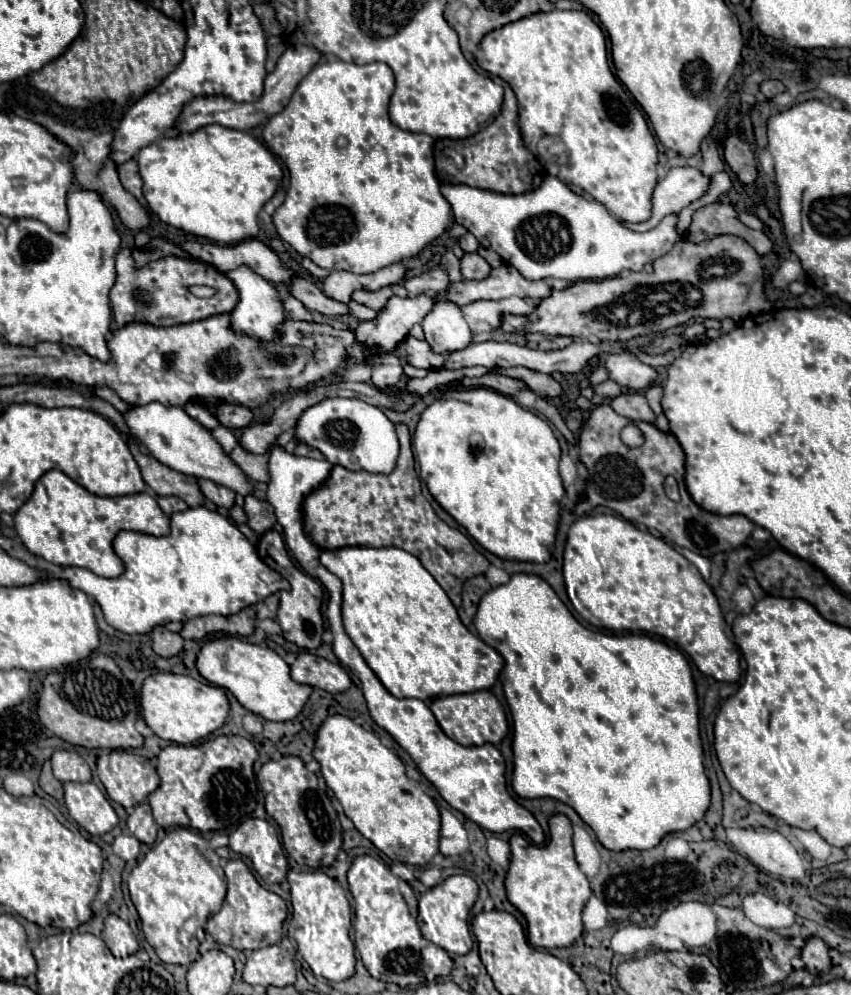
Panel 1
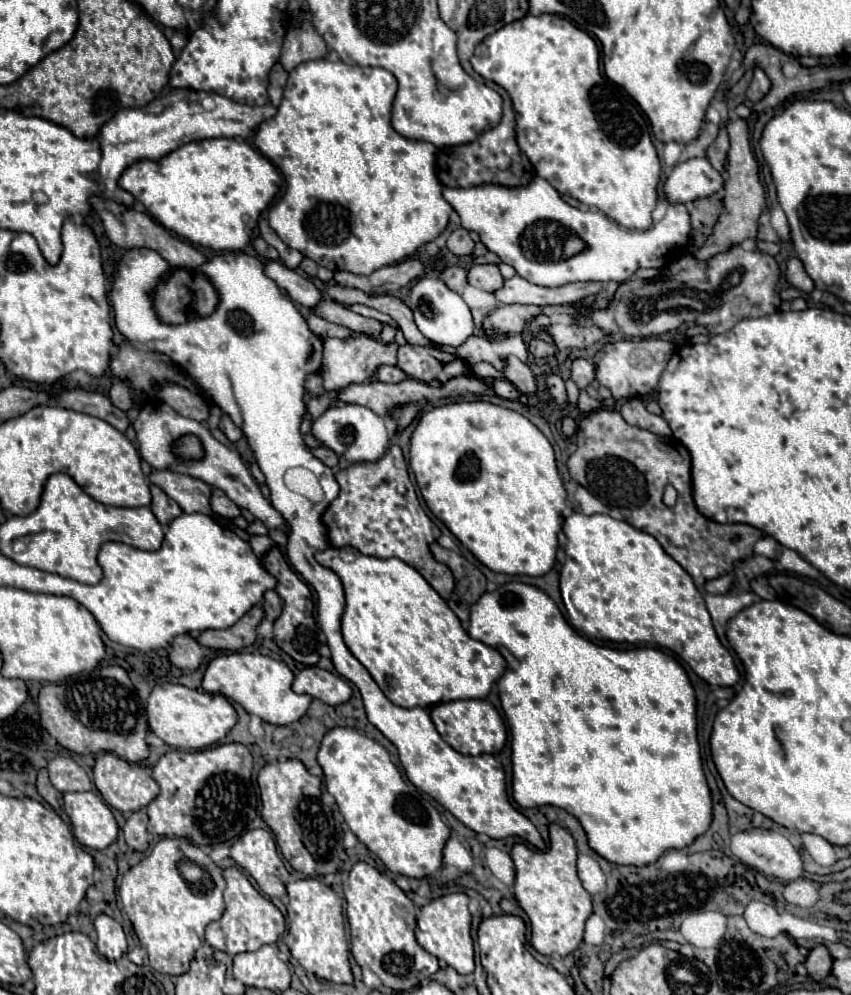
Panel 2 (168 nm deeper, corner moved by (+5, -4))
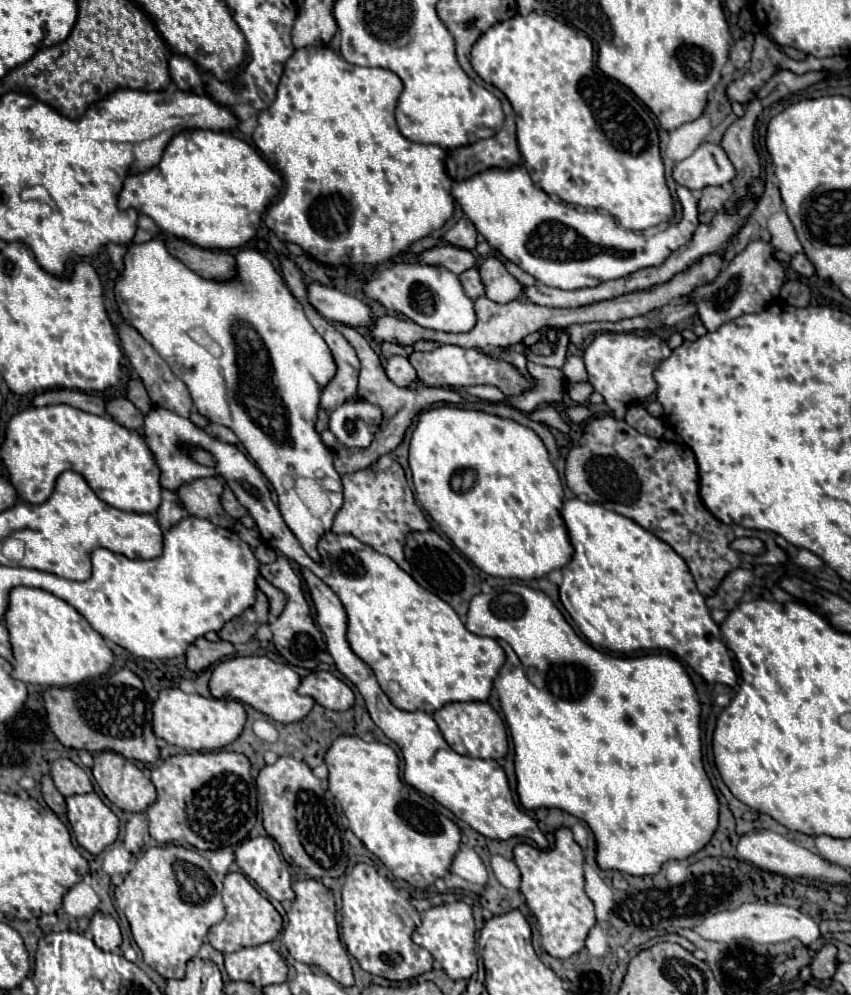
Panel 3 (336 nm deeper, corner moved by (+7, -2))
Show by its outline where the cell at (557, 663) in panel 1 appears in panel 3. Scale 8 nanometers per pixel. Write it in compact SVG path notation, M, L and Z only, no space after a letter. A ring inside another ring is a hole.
M508 583L504 587L494 589L492 593L476 595L470 601L466 627L474 635L496 639L508 653L506 665L500 669L498 677L494 679L494 688L498 692L501 710L514 741L516 792L520 805L524 809L556 807L586 821L596 837L596 861L600 869L616 869L628 875L654 875L660 871L664 861L686 859L688 855L700 851L710 841L712 833L718 827L718 799L702 765L702 743L700 743L700 727L698 727L700 703L696 697L696 689L678 659L670 655L642 655L642 657L606 655L576 635L576 631L566 623L564 615L558 611L558 607L552 603L552 599L546 593L530 589L520 583Z

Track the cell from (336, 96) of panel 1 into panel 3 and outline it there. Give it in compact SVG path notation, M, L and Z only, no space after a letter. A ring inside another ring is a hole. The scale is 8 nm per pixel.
M324 45L320 47L306 47L306 49L298 49L294 51L294 55L290 57L290 61L286 63L284 75L280 77L278 83L278 93L276 93L276 101L258 113L258 125L254 129L254 143L260 149L260 153L268 159L268 163L284 177L286 181L286 191L284 197L270 205L268 213L266 213L266 227L282 241L290 241L300 245L310 257L314 257L318 263L322 265L344 265L344 267L354 267L354 265L380 265L388 259L392 259L394 255L406 251L412 243L420 241L422 237L430 235L432 231L440 229L454 213L454 199L450 195L450 185L452 181L448 179L446 171L444 171L444 149L440 149L438 145L424 145L424 143L414 143L410 139L406 139L394 121L394 109L396 109L396 101L402 93L402 81L396 73L388 71L388 69L380 69L380 67L356 67L350 65L348 61L344 61L340 55L336 55L330 49L324 49Z

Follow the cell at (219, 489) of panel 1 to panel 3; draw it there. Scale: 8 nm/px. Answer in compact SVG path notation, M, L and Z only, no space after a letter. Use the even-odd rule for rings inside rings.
M224 487L224 493L222 493L222 497L220 497L220 505L224 507L224 511L230 515L230 517L234 517L234 519L240 519L240 517L244 517L248 511L238 503L238 499L234 497L234 493L228 489L228 487Z

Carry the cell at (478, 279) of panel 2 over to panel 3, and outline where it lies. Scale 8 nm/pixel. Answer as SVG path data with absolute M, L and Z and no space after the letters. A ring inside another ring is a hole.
M494 255L486 257L480 263L478 271L480 271L480 279L486 289L488 299L492 299L496 303L508 303L508 301L520 297L522 285L504 269L504 265L498 257L494 257Z

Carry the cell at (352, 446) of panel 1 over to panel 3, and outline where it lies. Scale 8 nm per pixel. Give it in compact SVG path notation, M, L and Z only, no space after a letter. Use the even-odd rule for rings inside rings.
M350 401L330 413L328 429L344 447L368 447L382 421L382 411L368 401Z

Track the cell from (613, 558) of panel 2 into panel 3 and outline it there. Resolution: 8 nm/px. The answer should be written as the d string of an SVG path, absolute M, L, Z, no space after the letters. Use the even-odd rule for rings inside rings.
M568 499L562 507L562 517L568 529L574 555L568 565L562 567L564 583L559 588L560 601L578 625L579 631L598 650L615 654L627 654L643 650L676 655L688 663L708 683L736 685L736 673L726 645L720 639L720 629L710 617L710 609L704 603L704 595L696 589L696 583L688 571L688 565L672 547L660 541L650 531L642 529L632 519L616 515L602 505L586 503L580 499Z

